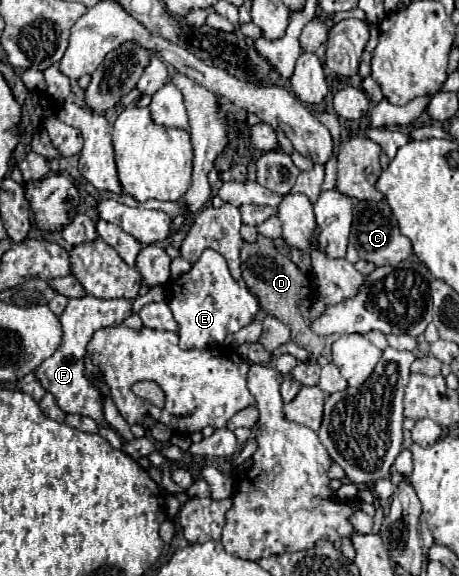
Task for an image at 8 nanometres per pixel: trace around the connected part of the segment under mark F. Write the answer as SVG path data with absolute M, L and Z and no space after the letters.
M82 296L82 298L70 298L66 310L62 312L62 344L60 348L46 358L36 370L38 382L56 398L56 404L66 412L66 414L80 414L96 420L98 424L104 420L102 412L102 394L100 390L86 378L86 368L84 368L84 358L88 354L88 342L92 334L100 328L108 326L120 326L132 310L132 302L126 298L114 298L114 300L100 300L96 296Z

